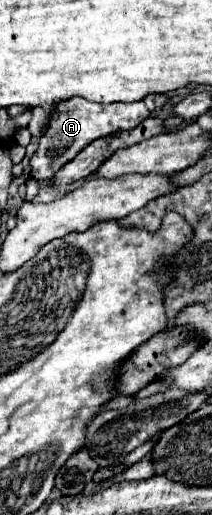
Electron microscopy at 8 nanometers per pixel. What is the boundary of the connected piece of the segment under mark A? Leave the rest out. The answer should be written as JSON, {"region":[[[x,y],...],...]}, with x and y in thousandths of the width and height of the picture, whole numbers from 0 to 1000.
{"region":[[[349,188],[349,192],[292,196],[245,216],[245,223],[236,223],[236,239],[226,239],[217,258],[189,266],[179,293],[142,305],[142,324],[151,324],[142,340],[151,340],[151,348],[170,348],[170,351],[236,351],[302,317],[321,317],[368,293],[387,293],[443,270],[528,262],[547,254],[632,250],[698,223],[708,223],[708,216],[689,212],[679,196],[632,196],[632,200],[509,200],[509,204],[425,200],[415,192],[387,192],[387,188]]]}

